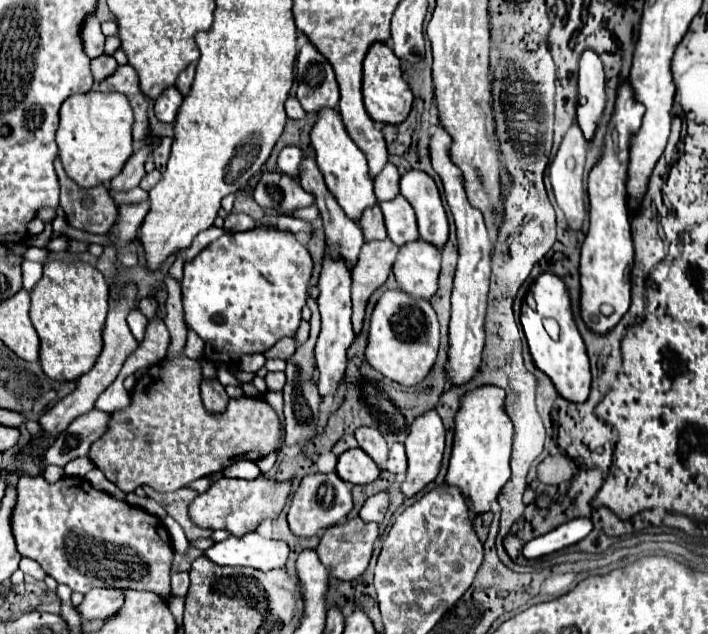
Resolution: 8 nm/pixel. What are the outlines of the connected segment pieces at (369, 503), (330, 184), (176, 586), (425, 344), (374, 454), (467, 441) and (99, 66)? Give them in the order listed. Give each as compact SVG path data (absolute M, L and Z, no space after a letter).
M381 490L381 492L377 492L365 500L359 516L365 522L381 522L387 514L387 508L389 508L389 492Z
M335 108L319 110L317 120L311 128L311 146L315 148L317 166L325 176L325 184L331 190L331 194L337 198L339 206L343 206L345 214L351 220L357 220L365 208L373 206L377 202L373 194L373 180L367 174L367 160L365 154L355 146L351 136L347 136L347 128L343 126L339 112Z
M187 572L173 574L173 578L171 578L171 594L173 596L185 596L187 588L189 588L189 574Z
M385 290L371 314L365 358L385 378L403 386L419 384L437 360L439 322L429 300L411 298L403 290Z
M357 428L355 438L359 442L359 448L363 448L375 460L375 464L383 470L389 454L389 444L385 442L383 434L377 428Z
M479 386L461 396L459 412L455 414L453 454L447 470L447 484L457 486L469 500L475 514L489 510L489 502L497 498L499 490L511 476L509 456L515 428L505 412L505 390L497 386Z
M101 54L99 58L93 58L93 60L91 60L91 70L93 70L93 78L95 78L95 82L99 82L99 80L107 78L109 74L113 74L115 66L117 66L117 62L115 62L113 56Z

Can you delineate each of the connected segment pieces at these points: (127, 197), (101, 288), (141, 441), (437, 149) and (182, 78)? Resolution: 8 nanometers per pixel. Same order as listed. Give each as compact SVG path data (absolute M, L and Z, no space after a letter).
M131 188L129 192L119 192L119 194L113 194L111 196L115 198L117 204L137 204L139 200L149 200L149 194L143 190L143 188Z
M51 260L43 266L43 276L37 282L37 286L31 290L31 322L41 340L41 366L49 378L75 380L91 370L103 346L101 328L107 316L107 296L109 296L109 286L103 274L89 262Z
M173 276L165 278L165 290L167 290L167 314L165 314L165 326L169 334L173 336L171 346L167 350L167 358L147 370L143 378L137 380L133 392L131 392L131 406L125 410L113 412L113 420L109 422L109 430L101 440L97 440L91 446L89 458L93 464L121 490L133 492L137 486L149 484L157 492L175 492L187 484L191 484L197 478L215 474L237 462L235 458L247 458L247 460L259 460L267 456L279 440L279 418L273 408L261 398L237 398L229 400L225 414L209 414L205 412L199 396L199 384L201 384L201 364L197 360L183 356L183 346L187 338L187 330L183 324L183 308L181 308L181 286Z
M435 122L435 134L431 134L431 164L437 170L447 204L453 212L455 226L457 226L457 242L459 242L459 264L455 272L453 296L451 296L451 322L449 322L449 362L447 362L447 376L453 384L469 382L479 364L481 364L481 350L485 344L485 314L487 314L487 292L489 292L489 276L491 276L491 254L493 242L487 236L487 226L483 220L481 210L473 208L467 200L465 186L463 186L463 172L449 160L451 136L443 130L443 124Z
M195 64L187 66L187 68L185 68L185 70L179 74L175 88L177 88L177 90L183 94L183 96L187 96L187 94L189 94L189 90L191 90L193 78L195 78Z

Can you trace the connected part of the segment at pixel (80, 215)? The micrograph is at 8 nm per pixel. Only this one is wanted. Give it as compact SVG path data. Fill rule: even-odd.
M59 158L55 160L55 172L61 184L61 208L65 210L69 226L81 228L93 234L107 234L117 218L117 204L111 200L107 186L81 188L67 178Z

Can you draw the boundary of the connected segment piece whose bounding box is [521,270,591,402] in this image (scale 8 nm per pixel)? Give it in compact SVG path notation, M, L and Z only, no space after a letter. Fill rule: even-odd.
M547 270L537 276L535 284L531 286L531 290L527 292L527 296L521 302L521 326L527 336L535 366L553 380L557 392L563 398L567 398L571 402L585 402L589 396L589 386L591 386L591 368L589 368L587 348L585 348L585 342L581 338L581 332L577 330L577 324L573 318L569 288L559 274ZM545 318L557 320L557 324L561 328L559 340L549 338L549 334L543 326Z

